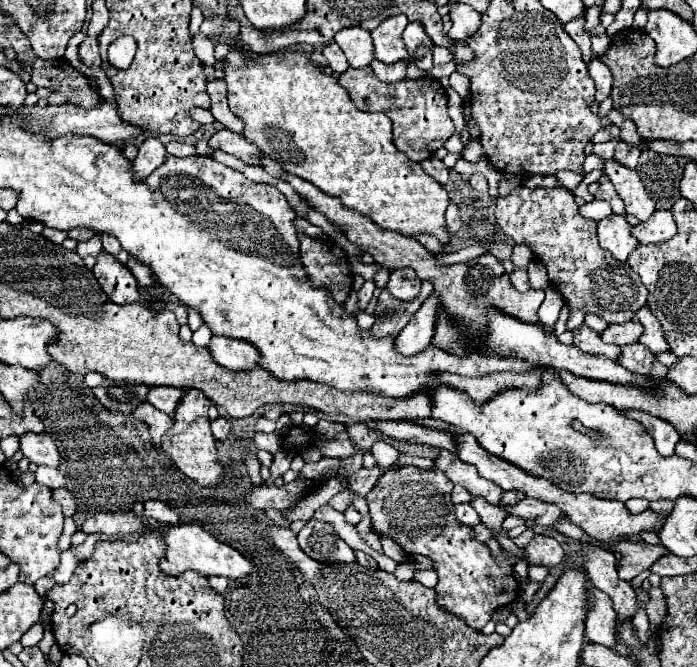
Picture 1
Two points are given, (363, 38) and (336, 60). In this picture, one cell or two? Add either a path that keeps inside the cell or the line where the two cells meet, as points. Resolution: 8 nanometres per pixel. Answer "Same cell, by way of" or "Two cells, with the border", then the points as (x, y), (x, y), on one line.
Two cells, with the border (333, 40), (345, 53), (350, 67)

